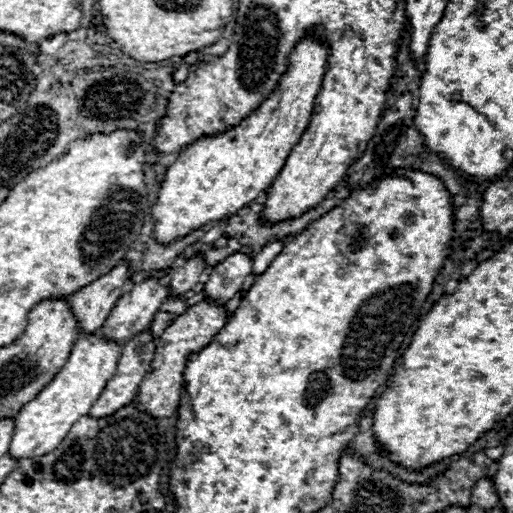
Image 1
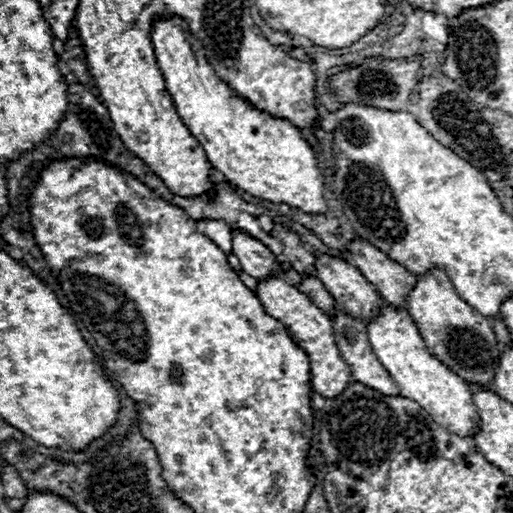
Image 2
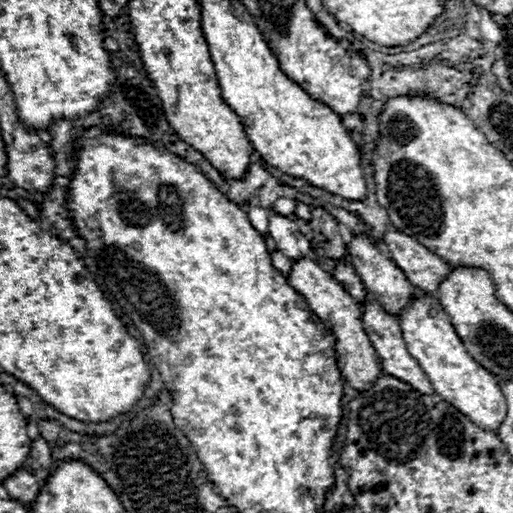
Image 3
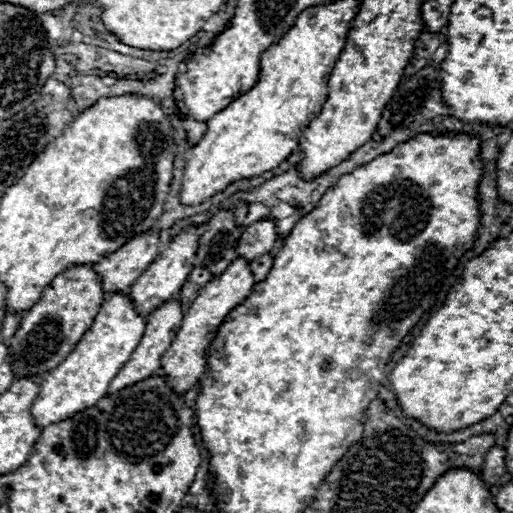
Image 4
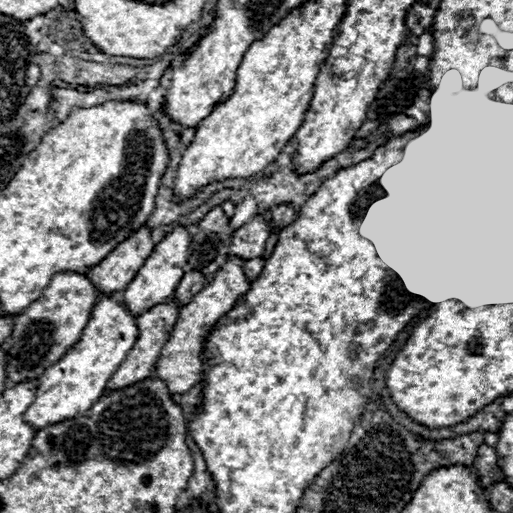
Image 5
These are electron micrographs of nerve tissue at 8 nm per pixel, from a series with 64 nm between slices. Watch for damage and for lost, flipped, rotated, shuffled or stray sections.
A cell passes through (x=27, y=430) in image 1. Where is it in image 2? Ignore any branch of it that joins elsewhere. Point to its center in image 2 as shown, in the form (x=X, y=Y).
(x=394, y=339)

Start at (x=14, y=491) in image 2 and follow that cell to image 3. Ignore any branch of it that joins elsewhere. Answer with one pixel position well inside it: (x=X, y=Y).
(x=39, y=456)

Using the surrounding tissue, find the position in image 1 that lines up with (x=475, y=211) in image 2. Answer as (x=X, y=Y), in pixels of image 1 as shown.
(x=16, y=226)

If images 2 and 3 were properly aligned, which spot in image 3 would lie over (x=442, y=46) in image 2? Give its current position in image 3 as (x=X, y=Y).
(x=498, y=52)

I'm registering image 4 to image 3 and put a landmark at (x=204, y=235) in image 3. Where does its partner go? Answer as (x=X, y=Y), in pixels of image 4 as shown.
(x=333, y=251)

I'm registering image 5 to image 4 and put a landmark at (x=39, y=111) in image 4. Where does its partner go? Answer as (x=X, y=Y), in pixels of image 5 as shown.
(x=21, y=125)

